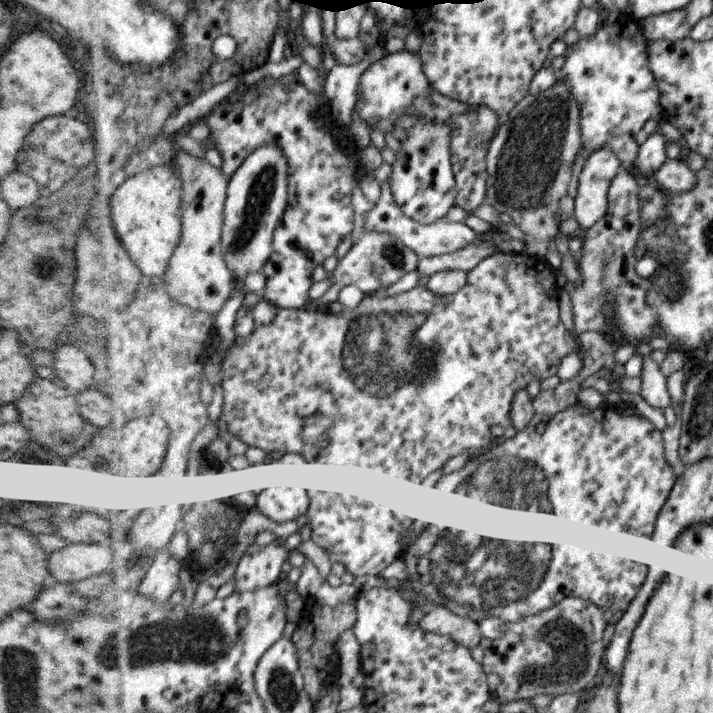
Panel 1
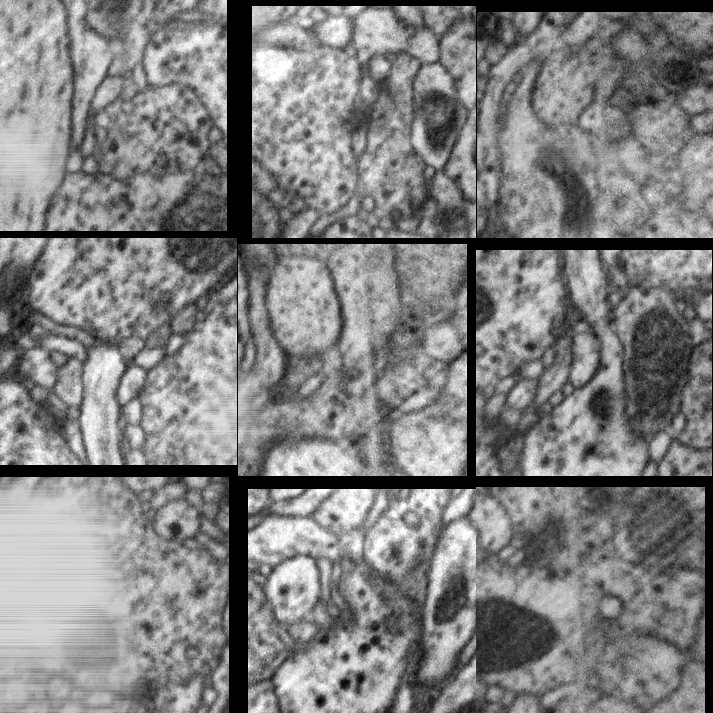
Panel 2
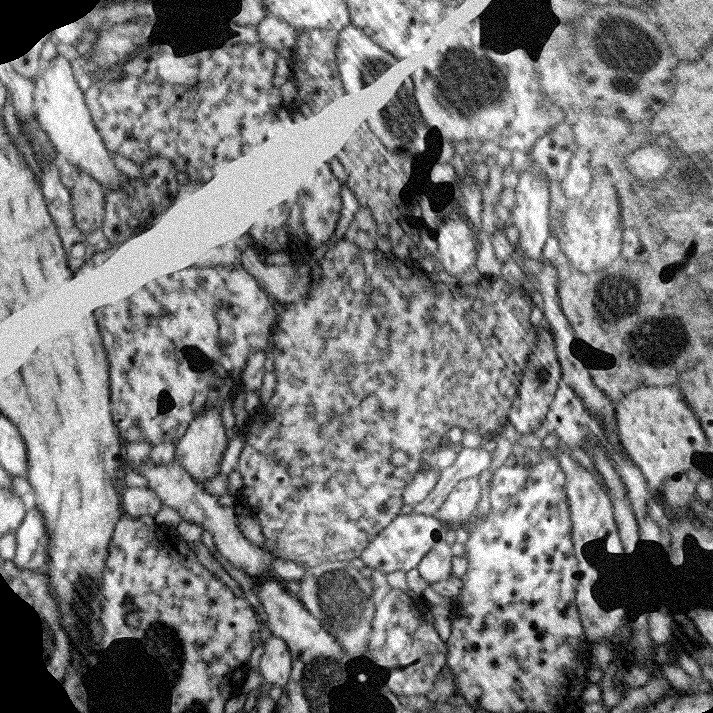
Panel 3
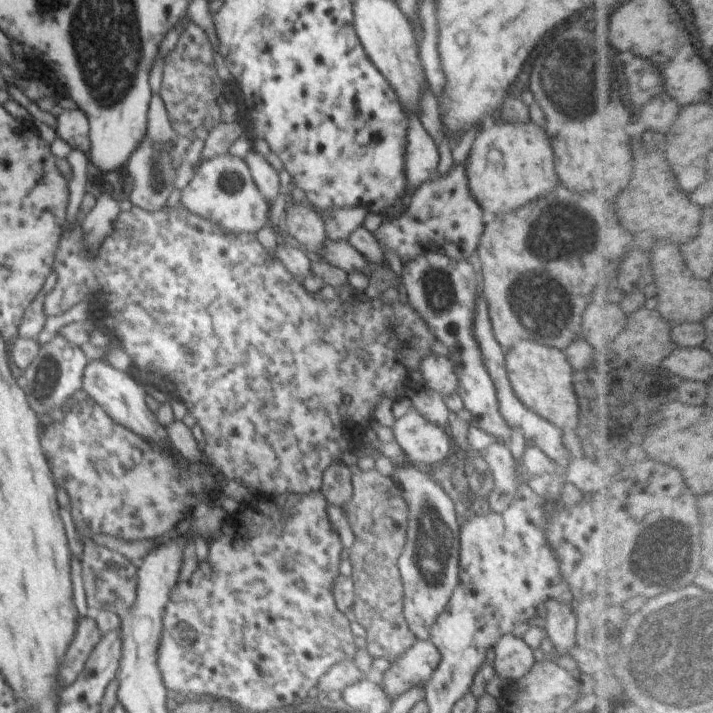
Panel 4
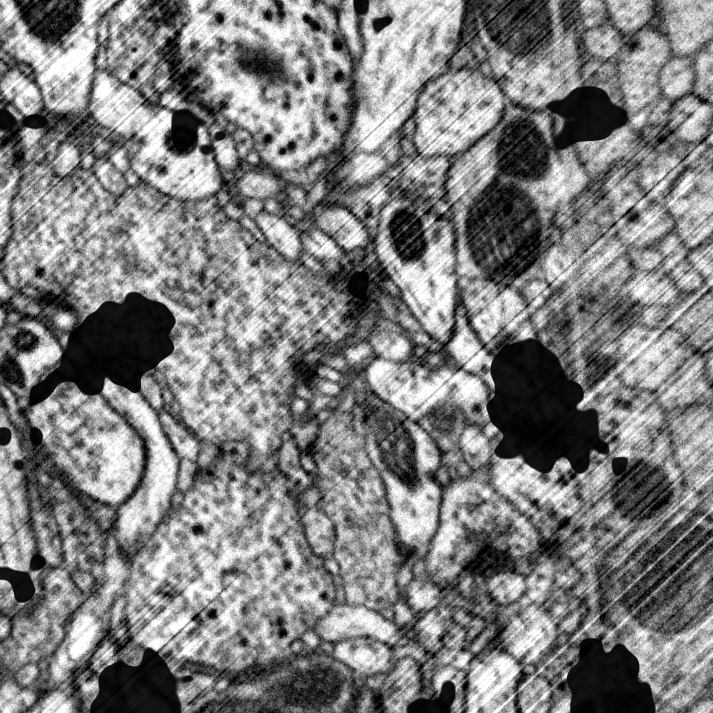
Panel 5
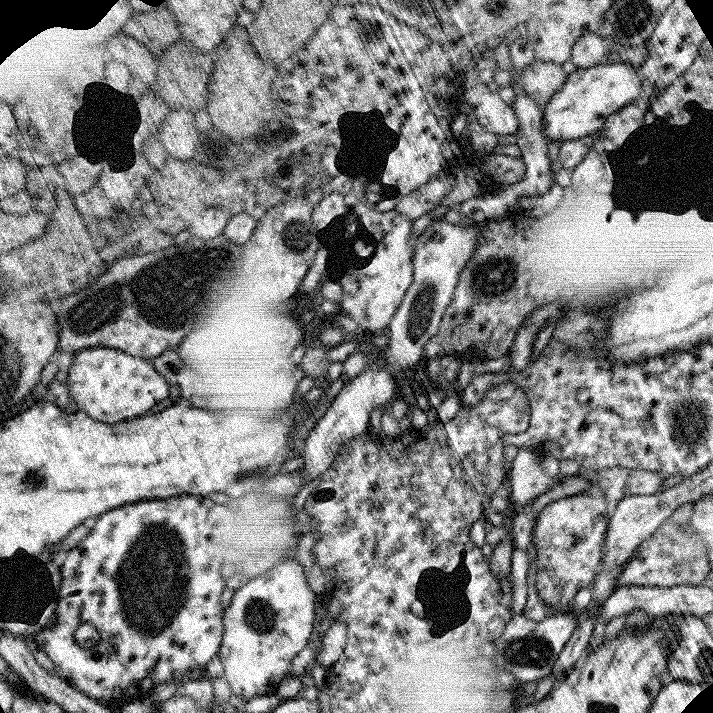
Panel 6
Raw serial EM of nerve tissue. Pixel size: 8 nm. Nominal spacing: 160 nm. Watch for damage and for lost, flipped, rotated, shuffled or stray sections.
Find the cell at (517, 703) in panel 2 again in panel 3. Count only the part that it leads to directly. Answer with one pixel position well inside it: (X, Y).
(530, 216)

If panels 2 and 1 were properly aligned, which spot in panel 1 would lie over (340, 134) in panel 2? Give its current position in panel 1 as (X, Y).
(385, 654)

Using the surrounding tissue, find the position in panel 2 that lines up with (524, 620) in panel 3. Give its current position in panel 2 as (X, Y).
(346, 667)

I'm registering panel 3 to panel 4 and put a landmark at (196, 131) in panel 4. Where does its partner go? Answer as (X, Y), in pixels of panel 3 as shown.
(381, 611)

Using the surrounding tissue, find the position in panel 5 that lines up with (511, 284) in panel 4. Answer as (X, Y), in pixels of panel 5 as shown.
(478, 224)

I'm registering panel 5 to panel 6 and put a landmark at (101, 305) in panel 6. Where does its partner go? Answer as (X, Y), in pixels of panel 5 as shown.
(520, 139)

